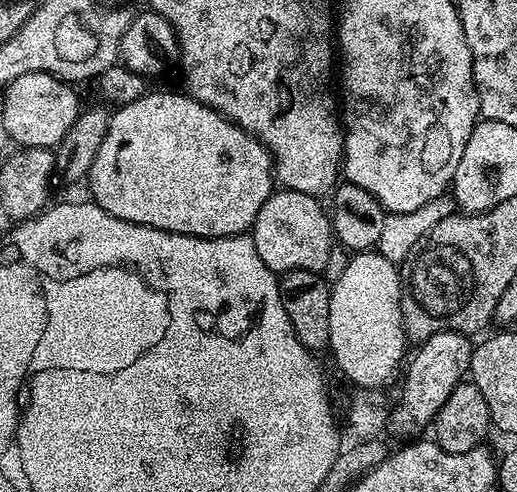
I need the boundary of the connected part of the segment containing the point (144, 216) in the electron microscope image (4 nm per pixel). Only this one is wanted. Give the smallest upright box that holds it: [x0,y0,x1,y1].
[87,90,275,239]

